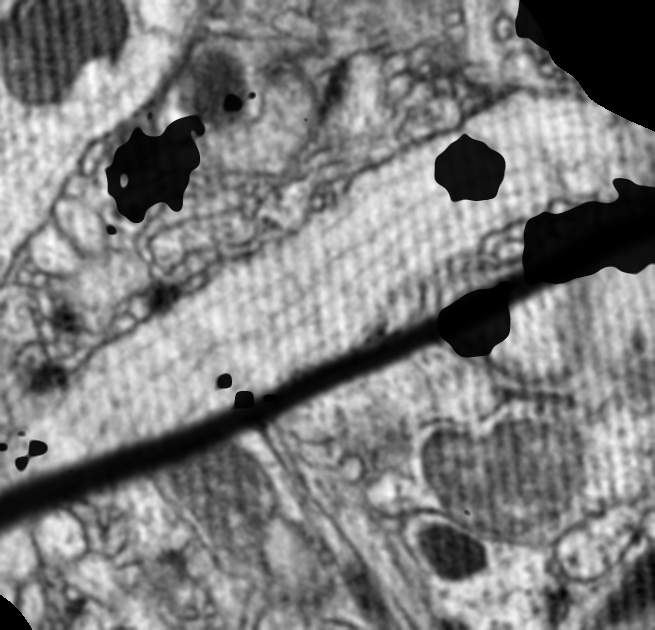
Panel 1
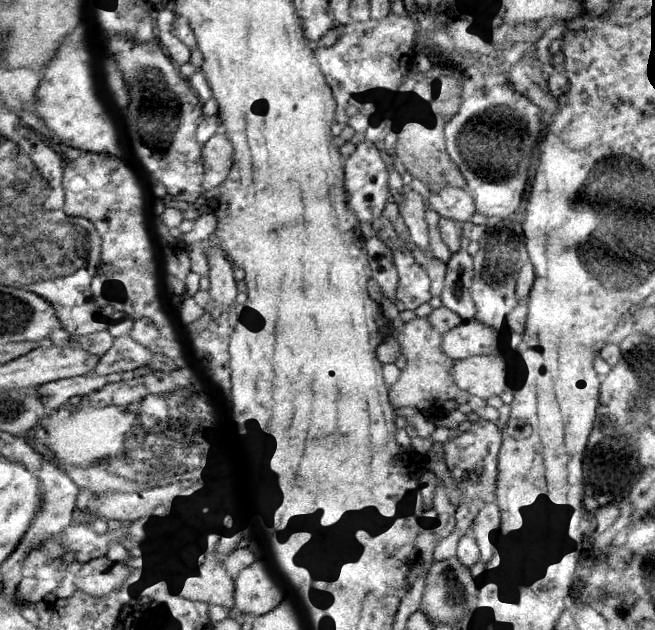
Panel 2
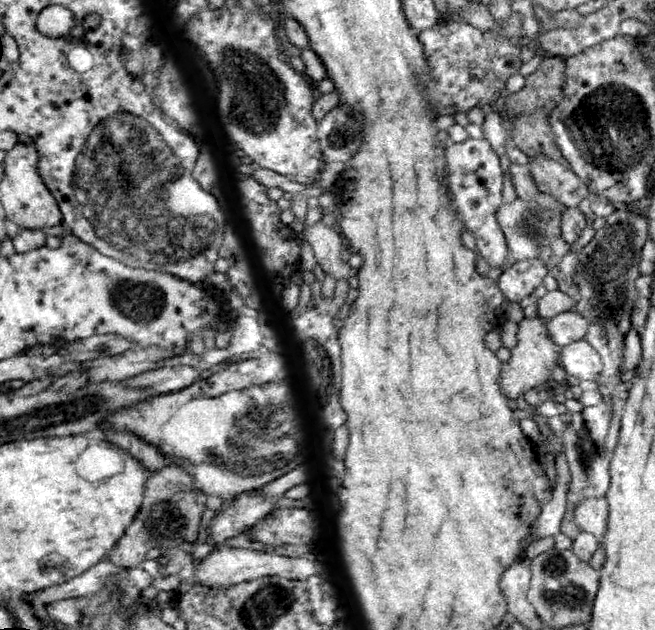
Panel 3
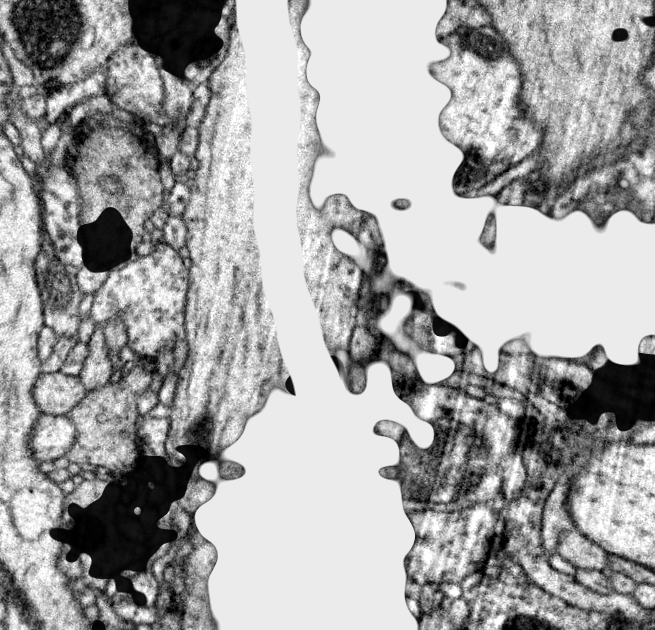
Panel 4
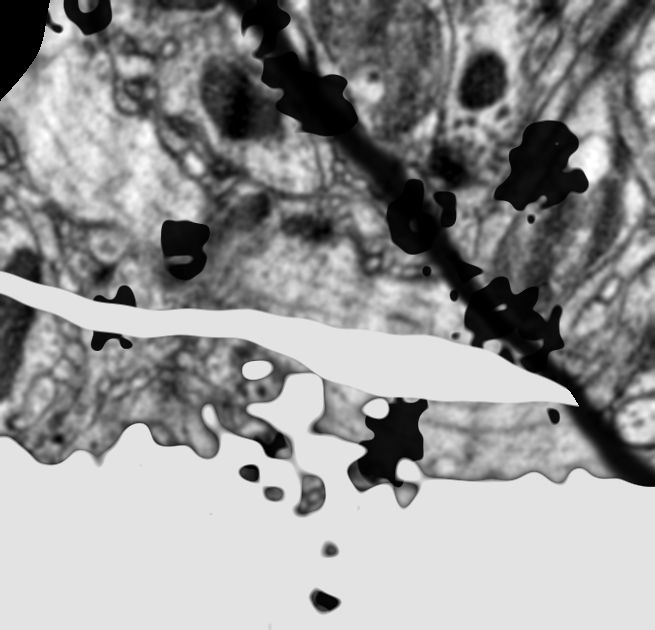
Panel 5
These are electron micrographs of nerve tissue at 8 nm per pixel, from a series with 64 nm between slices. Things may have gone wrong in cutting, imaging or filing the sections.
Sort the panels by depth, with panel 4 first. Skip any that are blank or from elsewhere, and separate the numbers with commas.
4, 1, 2, 3, 5

